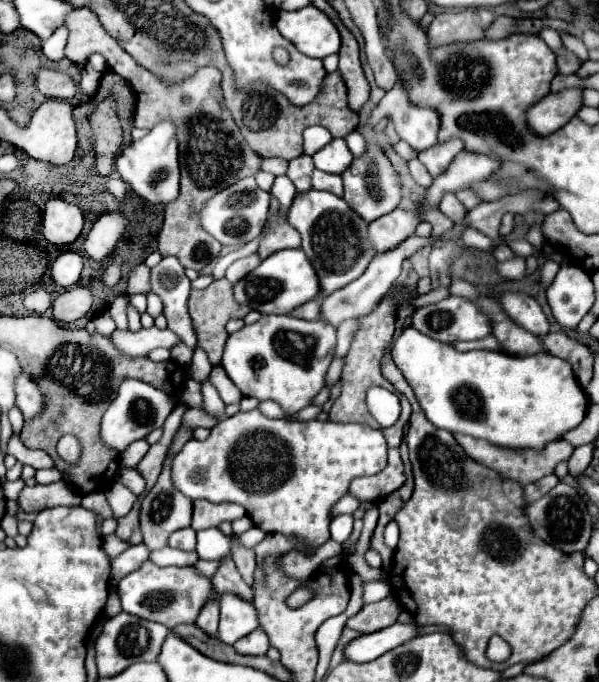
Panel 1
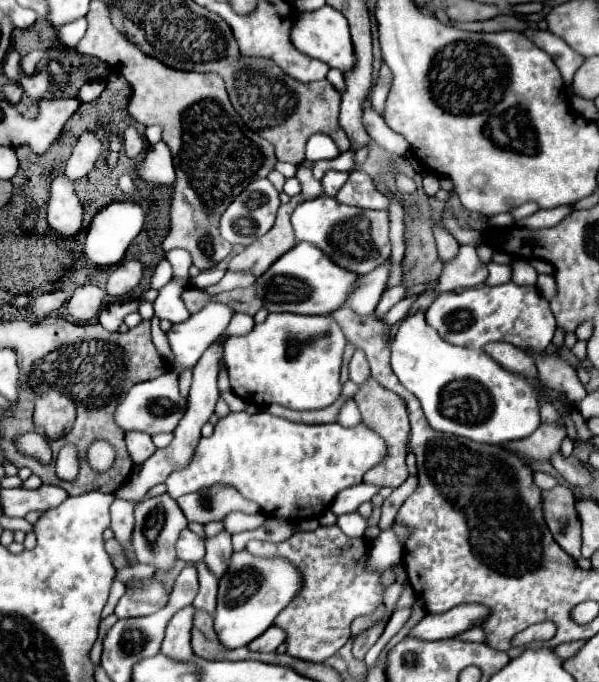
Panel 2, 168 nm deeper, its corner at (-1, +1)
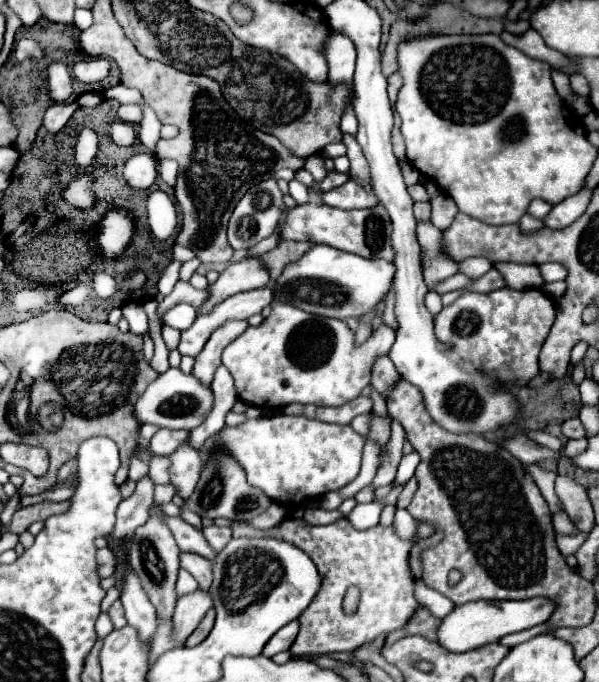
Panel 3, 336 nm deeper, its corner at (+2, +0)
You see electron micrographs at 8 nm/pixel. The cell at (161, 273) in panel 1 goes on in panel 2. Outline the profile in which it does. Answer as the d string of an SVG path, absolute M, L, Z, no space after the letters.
M184 249L168 251L166 253L166 259L170 261L172 271L174 271L174 277L172 279L188 279L188 269L192 265L192 259L190 259L190 255Z

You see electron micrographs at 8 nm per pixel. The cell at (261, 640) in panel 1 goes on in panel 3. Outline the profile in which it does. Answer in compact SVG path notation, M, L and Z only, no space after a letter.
M293 620L293 622L289 622L285 628L281 628L271 640L269 640L269 644L263 648L263 656L275 656L277 652L283 652L283 650L289 650L291 648L291 644L293 644L293 640L295 640L295 636L297 636L297 632L299 632L299 620Z

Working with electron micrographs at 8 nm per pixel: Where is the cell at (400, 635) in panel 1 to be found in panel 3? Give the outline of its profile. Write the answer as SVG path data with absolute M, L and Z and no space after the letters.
M529 598L517 602L513 600L467 602L457 606L449 616L443 618L443 624L439 626L439 644L451 652L469 652L485 644L495 644L507 634L515 634L547 622L549 616L553 614L553 608L555 608L553 600L545 600L545 598Z

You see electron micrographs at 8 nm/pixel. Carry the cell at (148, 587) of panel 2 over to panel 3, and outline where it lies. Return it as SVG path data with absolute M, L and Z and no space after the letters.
M119 600L109 608L109 616L111 616L113 628L123 628L123 626L125 626L125 612L123 612Z

